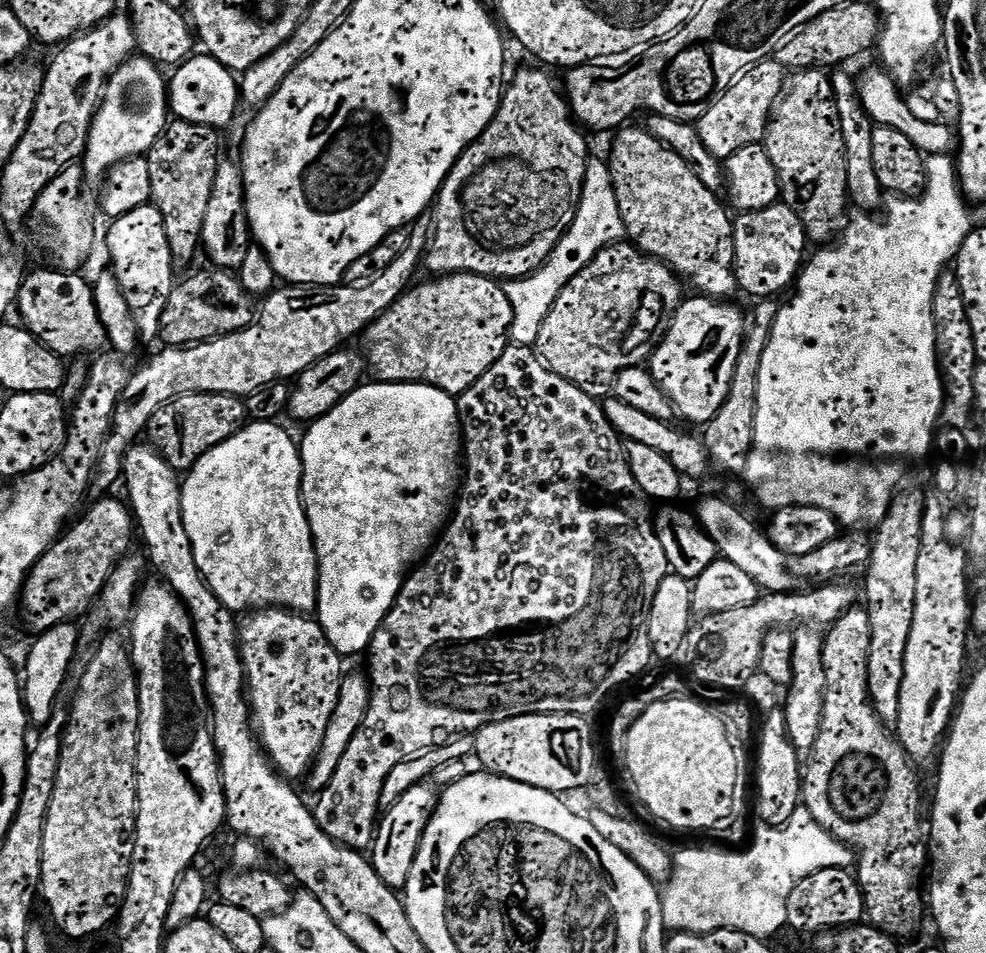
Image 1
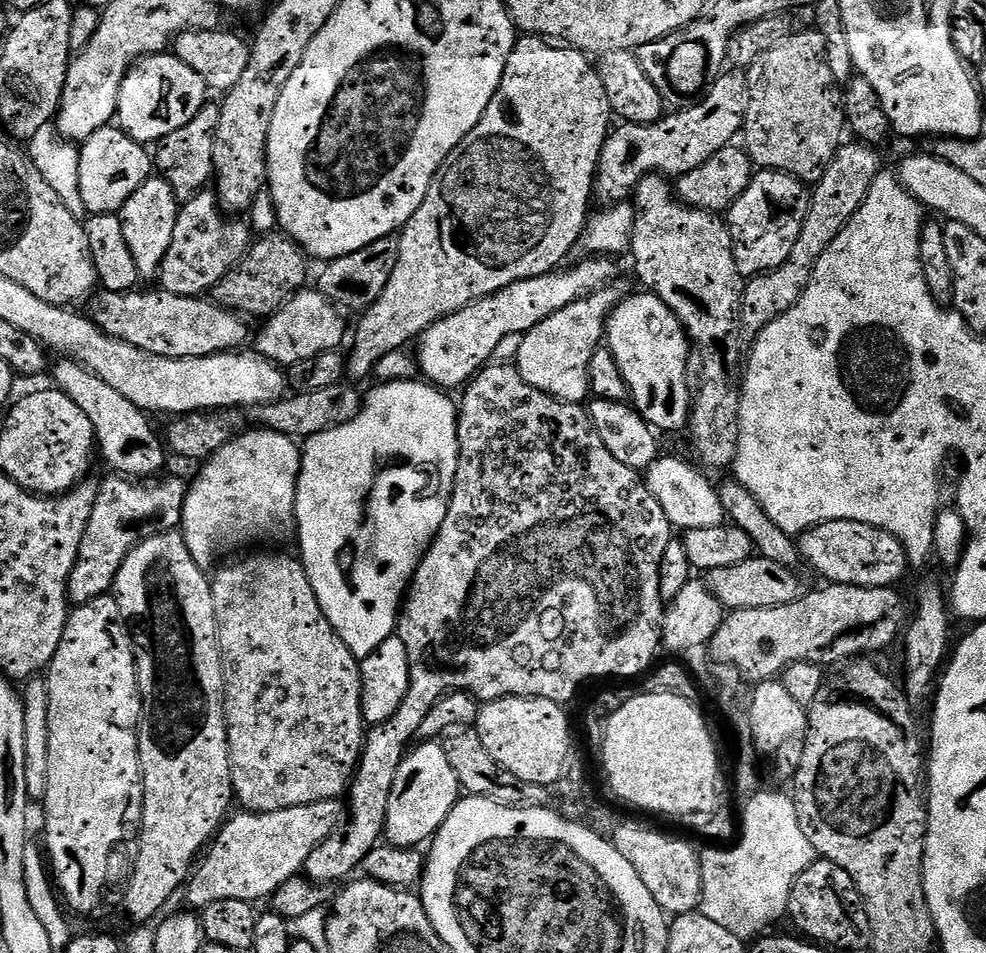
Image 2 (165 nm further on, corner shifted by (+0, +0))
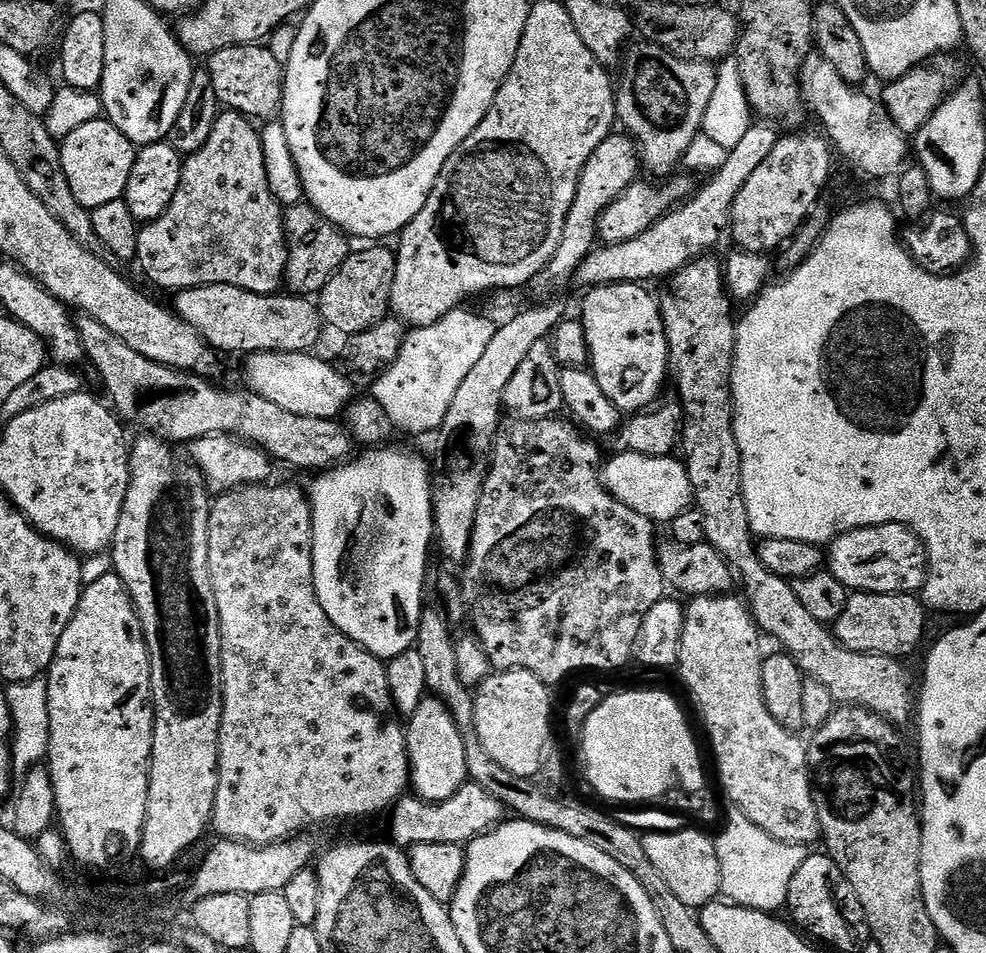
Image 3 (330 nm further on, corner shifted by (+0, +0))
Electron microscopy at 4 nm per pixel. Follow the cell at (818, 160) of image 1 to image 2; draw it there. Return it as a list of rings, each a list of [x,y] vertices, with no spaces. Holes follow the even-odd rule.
[[[818,30],[811,31],[812,32],[793,31],[792,35],[786,37],[778,46],[764,52],[762,58],[758,58],[753,64],[748,65],[746,69],[748,78],[748,113],[744,115],[742,144],[757,169],[773,168],[779,172],[785,172],[791,176],[798,177],[804,181],[805,185],[815,186],[826,174],[826,170],[836,156],[837,150],[842,147],[842,141],[845,139],[845,137],[843,138],[844,132],[846,136],[846,109],[844,107],[844,92],[842,91],[841,81],[836,80],[833,72],[830,71],[830,62],[826,54],[826,38]]]

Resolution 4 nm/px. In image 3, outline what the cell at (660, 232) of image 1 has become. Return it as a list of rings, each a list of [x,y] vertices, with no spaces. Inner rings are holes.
[[[701,258],[681,268],[671,277],[672,296],[676,299],[676,308],[664,312],[664,333],[668,339],[668,366],[671,379],[676,379],[676,392],[680,395],[679,411],[682,413],[682,459],[688,469],[690,486],[695,507],[702,514],[704,538],[707,544],[714,546],[718,554],[722,554],[725,562],[732,567],[739,583],[744,584],[743,595],[751,611],[757,628],[765,637],[773,636],[779,647],[798,662],[809,680],[822,682],[826,690],[835,698],[837,705],[865,708],[880,716],[889,724],[903,726],[908,715],[914,712],[914,688],[908,685],[908,672],[899,659],[890,656],[871,656],[869,652],[855,652],[836,639],[825,625],[818,623],[811,614],[806,614],[802,602],[798,602],[798,594],[794,594],[791,583],[783,580],[778,574],[766,570],[762,566],[754,533],[748,515],[742,490],[742,474],[740,473],[740,451],[732,433],[732,355],[736,349],[737,321],[732,320],[733,301],[724,287],[724,269],[721,261]]]

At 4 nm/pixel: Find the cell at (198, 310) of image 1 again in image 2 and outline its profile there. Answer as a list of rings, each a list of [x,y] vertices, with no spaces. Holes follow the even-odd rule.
[[[283,234],[261,235],[236,267],[231,268],[212,289],[210,296],[225,308],[245,317],[271,317],[287,300],[305,287],[308,280],[309,257],[303,248]]]

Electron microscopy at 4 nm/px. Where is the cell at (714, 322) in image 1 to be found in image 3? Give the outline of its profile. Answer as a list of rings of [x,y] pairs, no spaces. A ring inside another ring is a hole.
[[[643,283],[598,284],[583,293],[584,309],[578,313],[588,343],[591,374],[621,414],[647,409],[660,383],[670,376],[664,312],[644,288]]]

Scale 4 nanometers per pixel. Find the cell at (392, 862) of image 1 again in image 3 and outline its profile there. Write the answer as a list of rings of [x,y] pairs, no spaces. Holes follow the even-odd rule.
[[[426,698],[406,720],[408,742],[408,771],[410,788],[422,800],[431,804],[442,802],[468,780],[466,746],[448,707],[438,699]]]

